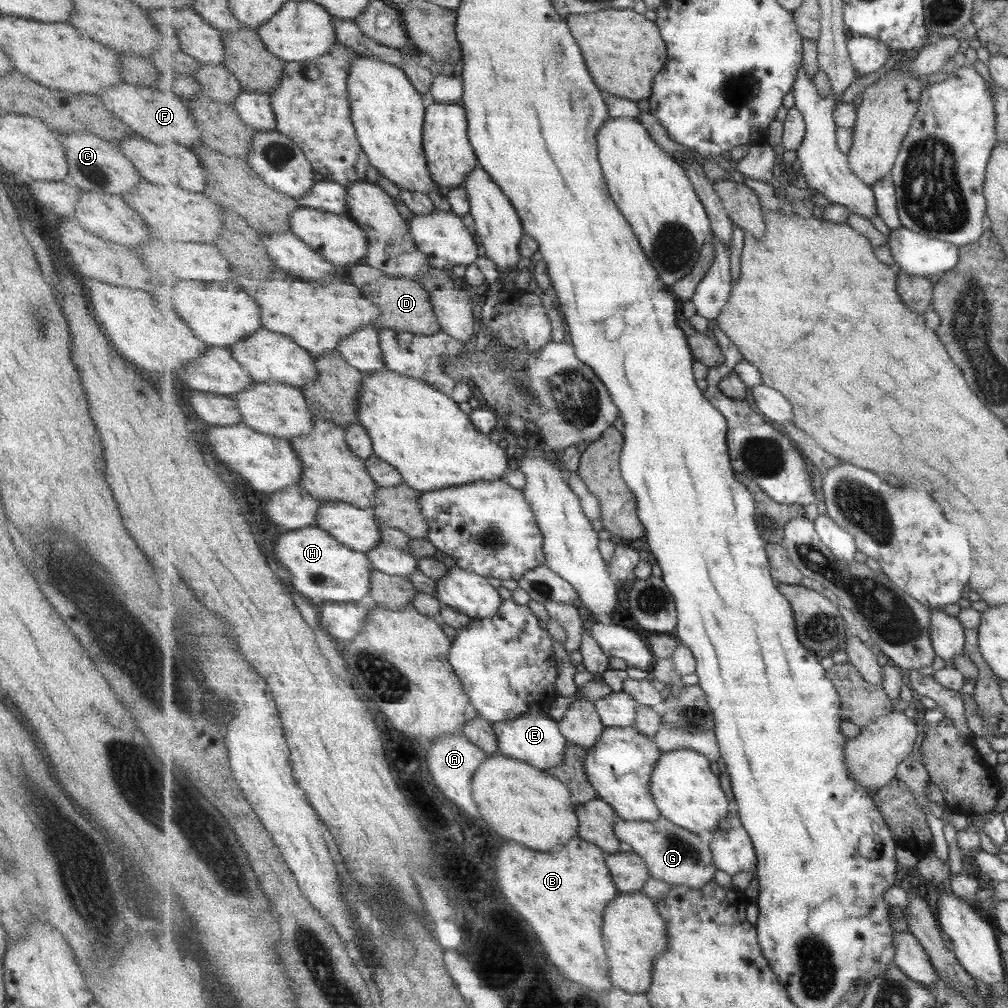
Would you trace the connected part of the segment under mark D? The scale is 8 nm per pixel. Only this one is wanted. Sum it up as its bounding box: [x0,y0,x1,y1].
[350,265,442,336]

